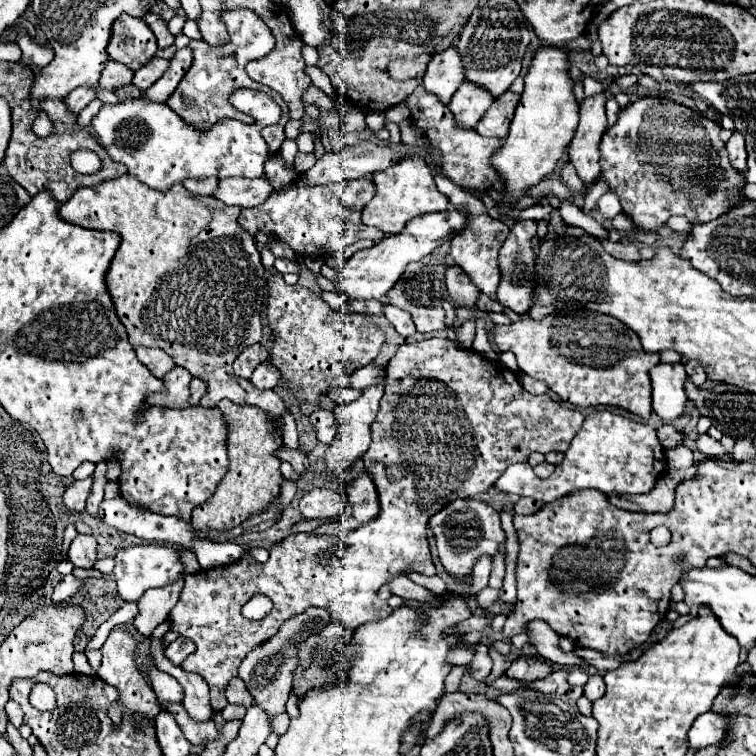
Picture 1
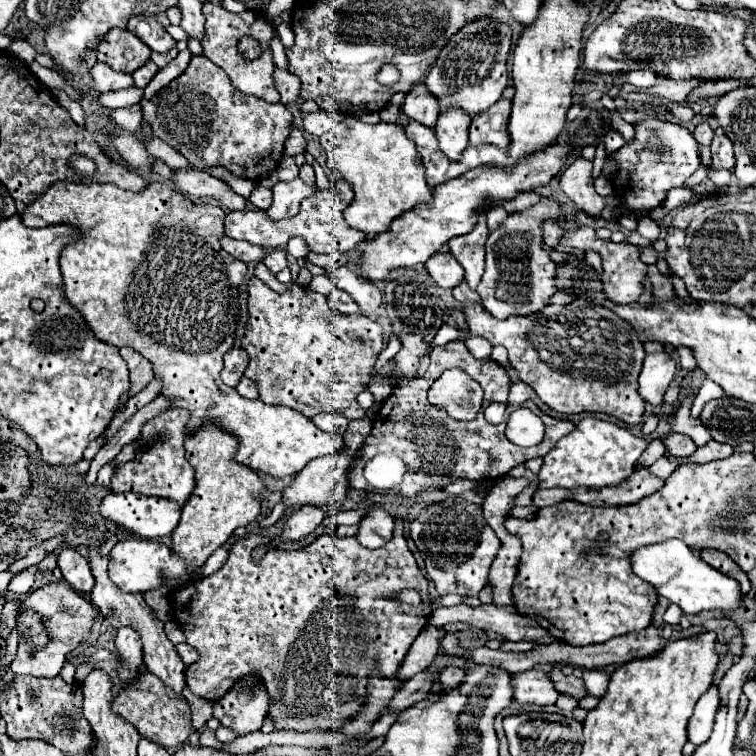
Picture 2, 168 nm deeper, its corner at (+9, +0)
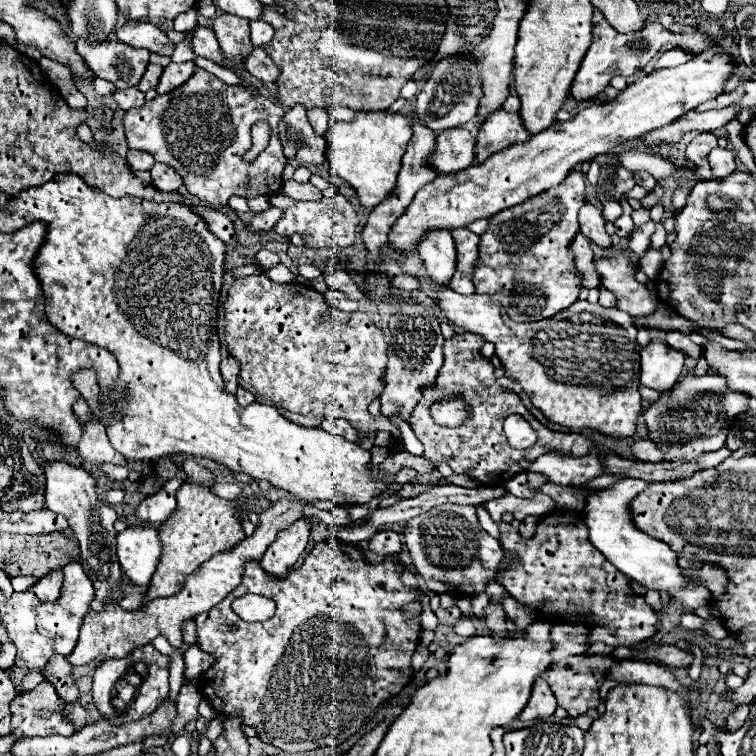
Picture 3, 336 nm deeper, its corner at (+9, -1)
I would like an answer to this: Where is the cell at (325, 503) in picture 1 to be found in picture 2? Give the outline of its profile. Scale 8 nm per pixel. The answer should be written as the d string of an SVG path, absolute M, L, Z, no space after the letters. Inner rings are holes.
M300 507L298 511L294 511L288 517L280 537L274 539L272 545L278 547L282 541L304 539L306 535L310 535L322 523L322 519L324 519L324 511L322 509L318 509L318 507Z

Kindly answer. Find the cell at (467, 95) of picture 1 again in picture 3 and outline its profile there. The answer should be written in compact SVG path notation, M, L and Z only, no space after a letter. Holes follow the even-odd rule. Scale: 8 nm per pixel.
M452 128L436 136L436 154L430 164L444 174L460 172L474 160L474 136L464 128Z

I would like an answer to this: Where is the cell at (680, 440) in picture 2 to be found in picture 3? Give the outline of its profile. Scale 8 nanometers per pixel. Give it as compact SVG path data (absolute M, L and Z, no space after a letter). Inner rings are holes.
M638 440L634 446L632 446L632 454L634 458L638 460L646 460L646 462L662 462L664 460L664 448L654 442L654 440Z

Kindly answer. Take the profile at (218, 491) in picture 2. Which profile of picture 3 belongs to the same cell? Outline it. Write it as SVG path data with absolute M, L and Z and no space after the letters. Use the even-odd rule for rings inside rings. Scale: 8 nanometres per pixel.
M188 458L182 464L182 470L186 472L186 482L178 488L176 494L176 510L172 518L160 526L160 540L164 544L162 548L162 560L150 580L146 602L160 598L160 596L172 596L182 590L182 584L186 576L198 570L206 560L210 560L218 552L226 552L232 546L236 546L244 538L242 522L238 518L240 502L238 500L226 500L212 492L212 484L216 484L216 476L212 470L200 466L196 460Z

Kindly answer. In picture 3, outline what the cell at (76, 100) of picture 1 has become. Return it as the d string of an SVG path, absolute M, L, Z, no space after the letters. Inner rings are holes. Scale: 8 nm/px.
M134 86L134 88L124 88L124 90L114 90L112 98L118 102L120 108L130 110L130 106L142 106L144 104L144 94Z

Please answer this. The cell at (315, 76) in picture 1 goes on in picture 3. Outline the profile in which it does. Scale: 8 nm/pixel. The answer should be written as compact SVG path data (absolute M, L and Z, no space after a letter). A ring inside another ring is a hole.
M264 20L252 22L250 28L252 28L252 34L254 34L252 36L252 44L254 46L264 46L264 44L268 44L274 38L274 28L268 22L264 22Z

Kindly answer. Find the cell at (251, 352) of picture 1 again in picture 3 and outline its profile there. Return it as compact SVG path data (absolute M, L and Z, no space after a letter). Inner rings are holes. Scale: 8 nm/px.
M226 354L222 358L222 364L220 364L220 370L222 370L222 378L224 378L224 386L230 394L236 392L238 388L238 374L240 374L240 364L238 360L234 360L234 356Z

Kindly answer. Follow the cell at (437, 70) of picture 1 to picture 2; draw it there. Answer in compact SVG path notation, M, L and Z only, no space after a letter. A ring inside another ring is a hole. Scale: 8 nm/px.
M422 83L416 85L406 95L402 109L410 119L434 129L436 119L438 119L438 99L430 99L430 95L426 95L426 87L422 87Z

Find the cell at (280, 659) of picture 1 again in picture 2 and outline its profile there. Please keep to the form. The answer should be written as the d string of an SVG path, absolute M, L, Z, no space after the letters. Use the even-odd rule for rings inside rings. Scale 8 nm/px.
M258 679L236 683L222 699L212 703L212 715L222 727L244 737L258 731L266 719L268 693Z

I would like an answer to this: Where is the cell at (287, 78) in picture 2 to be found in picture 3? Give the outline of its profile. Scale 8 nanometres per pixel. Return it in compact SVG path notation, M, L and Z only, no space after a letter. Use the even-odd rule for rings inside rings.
M254 48L252 56L248 56L248 60L244 64L246 64L246 70L264 84L274 84L280 78L278 66L266 56L264 48Z

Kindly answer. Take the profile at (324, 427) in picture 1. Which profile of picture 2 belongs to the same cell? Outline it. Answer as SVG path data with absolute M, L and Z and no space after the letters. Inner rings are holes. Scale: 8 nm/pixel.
M320 413L312 421L320 429L324 429L328 433L336 433L336 435L344 435L346 425L348 425L348 419L344 415L338 415L338 413Z

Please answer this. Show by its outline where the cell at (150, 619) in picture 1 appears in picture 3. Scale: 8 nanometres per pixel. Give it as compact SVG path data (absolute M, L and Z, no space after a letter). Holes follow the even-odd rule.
M152 644L134 648L134 652L130 652L130 656L124 656L124 658L104 660L94 672L92 694L94 694L96 708L102 712L102 716L110 718L112 724L124 724L128 720L138 720L138 718L148 716L150 712L154 712L154 708L160 704L160 700L168 696L168 668L170 668L170 658L164 654L158 654L158 650ZM118 680L128 680L136 688L132 702L122 712L118 712L112 706L112 698L116 696L114 688L116 688Z

